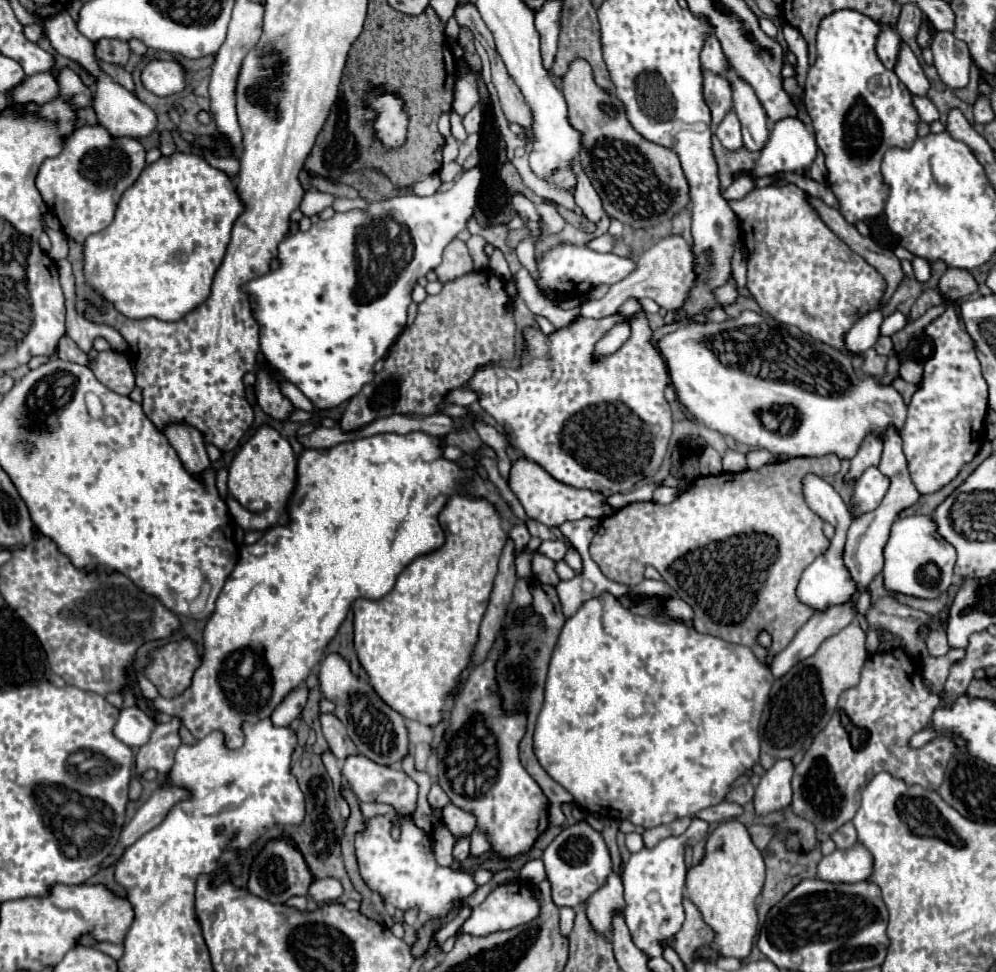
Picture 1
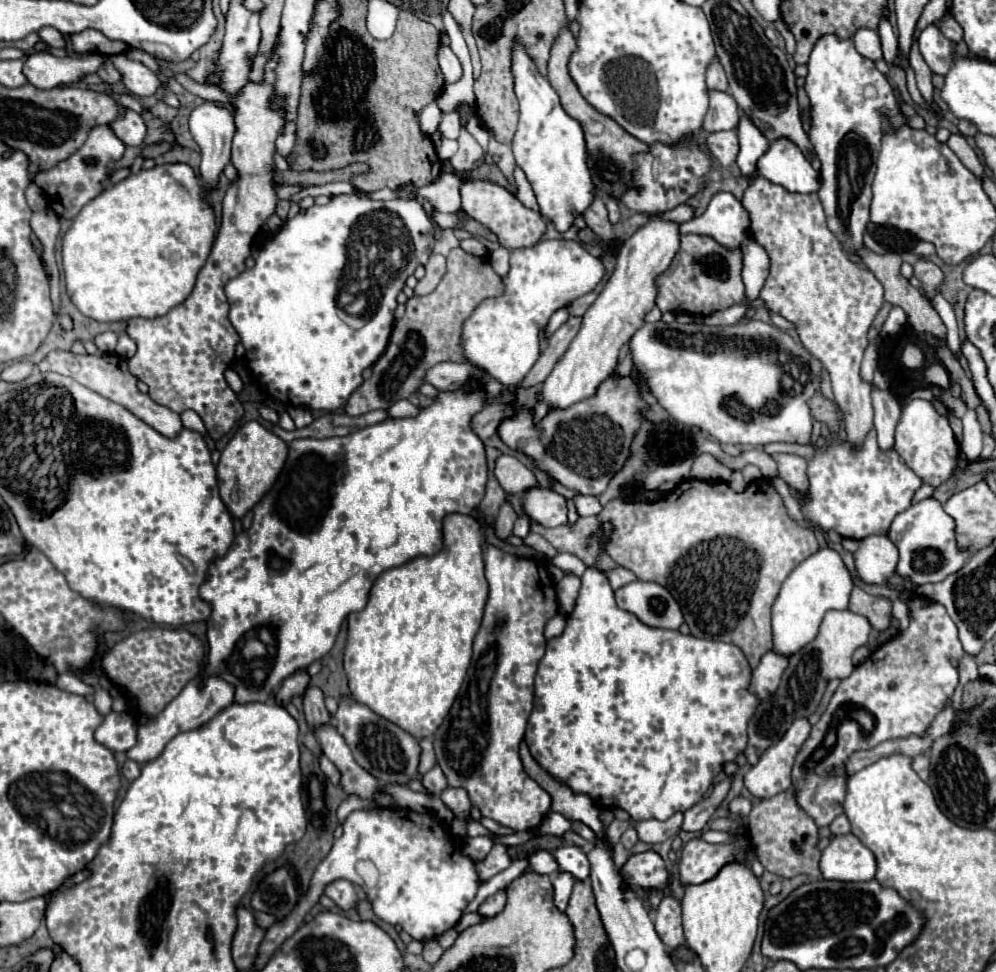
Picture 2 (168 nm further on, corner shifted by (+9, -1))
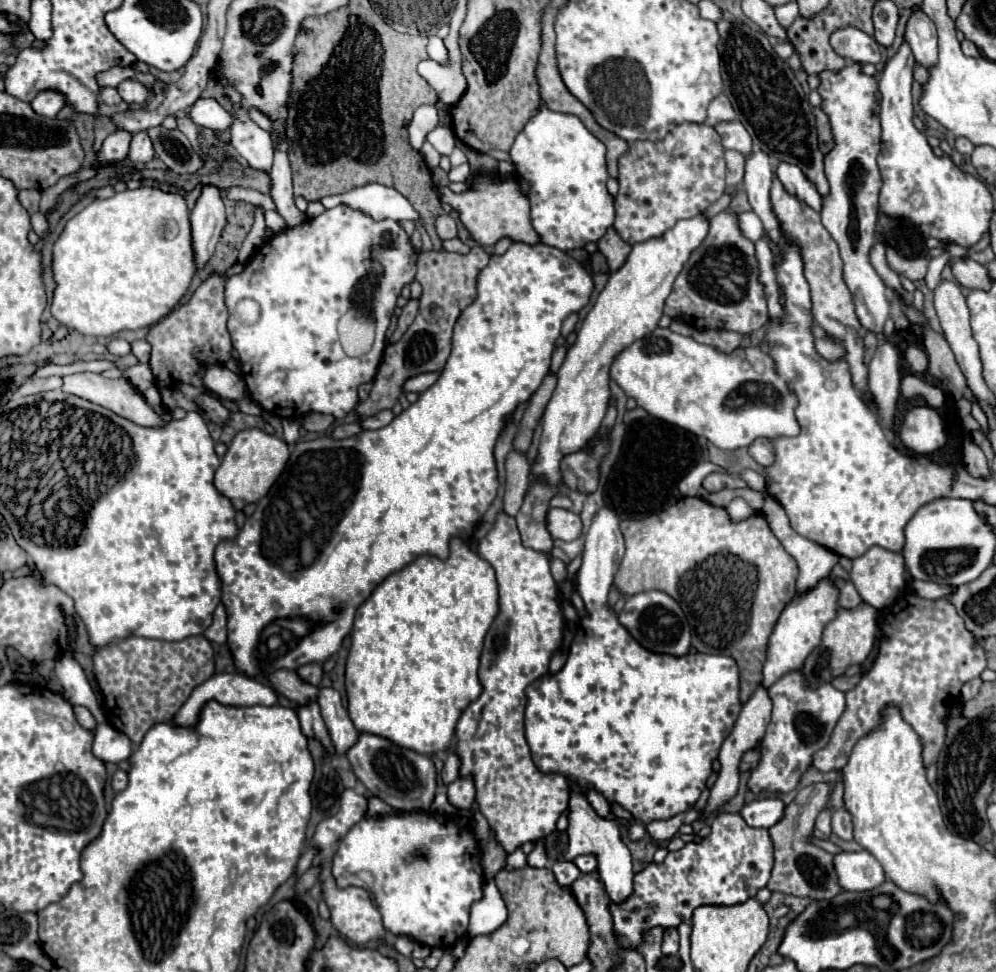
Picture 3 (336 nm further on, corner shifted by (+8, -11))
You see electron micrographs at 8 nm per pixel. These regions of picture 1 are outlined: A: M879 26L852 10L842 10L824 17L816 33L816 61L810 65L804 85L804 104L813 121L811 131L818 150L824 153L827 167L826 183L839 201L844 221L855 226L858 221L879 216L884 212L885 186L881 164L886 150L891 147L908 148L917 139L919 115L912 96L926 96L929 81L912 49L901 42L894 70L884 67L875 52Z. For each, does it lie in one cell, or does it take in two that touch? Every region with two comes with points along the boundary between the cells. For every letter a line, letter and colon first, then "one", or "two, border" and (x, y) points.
A: two, border (894, 70), (898, 79), (912, 95)

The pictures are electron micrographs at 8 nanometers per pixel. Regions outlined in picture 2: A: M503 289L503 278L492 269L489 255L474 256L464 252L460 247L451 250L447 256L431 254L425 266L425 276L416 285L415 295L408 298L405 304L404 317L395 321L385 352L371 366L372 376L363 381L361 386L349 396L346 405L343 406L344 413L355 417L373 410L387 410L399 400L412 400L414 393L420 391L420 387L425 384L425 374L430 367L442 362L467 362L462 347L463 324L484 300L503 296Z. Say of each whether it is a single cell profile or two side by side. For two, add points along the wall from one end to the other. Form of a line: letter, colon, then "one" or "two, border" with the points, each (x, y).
A: two, border (447, 256), (446, 269), (440, 281), (428, 293), (415, 295)

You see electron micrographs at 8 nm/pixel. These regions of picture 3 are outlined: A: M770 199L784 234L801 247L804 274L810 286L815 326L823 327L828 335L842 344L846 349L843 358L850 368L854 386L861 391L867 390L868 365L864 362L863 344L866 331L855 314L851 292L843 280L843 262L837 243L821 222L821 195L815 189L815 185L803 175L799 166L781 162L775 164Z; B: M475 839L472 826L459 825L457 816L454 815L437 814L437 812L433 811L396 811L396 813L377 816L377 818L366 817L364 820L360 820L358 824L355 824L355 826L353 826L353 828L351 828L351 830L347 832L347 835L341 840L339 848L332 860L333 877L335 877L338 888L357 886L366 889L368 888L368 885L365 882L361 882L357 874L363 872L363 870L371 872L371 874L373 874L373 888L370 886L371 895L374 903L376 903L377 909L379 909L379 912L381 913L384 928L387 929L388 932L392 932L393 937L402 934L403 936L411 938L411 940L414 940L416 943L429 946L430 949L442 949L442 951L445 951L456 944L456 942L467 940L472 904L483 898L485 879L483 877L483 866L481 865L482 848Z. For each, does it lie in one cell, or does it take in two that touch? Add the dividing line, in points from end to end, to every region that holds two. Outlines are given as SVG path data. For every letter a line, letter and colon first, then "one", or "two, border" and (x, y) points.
A: two, border (775, 173), (778, 180), (789, 192), (819, 213)
B: one

